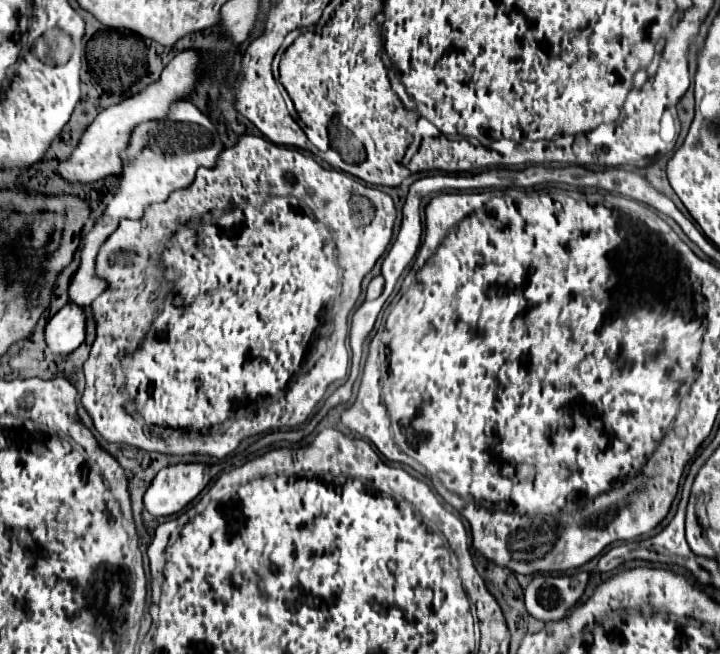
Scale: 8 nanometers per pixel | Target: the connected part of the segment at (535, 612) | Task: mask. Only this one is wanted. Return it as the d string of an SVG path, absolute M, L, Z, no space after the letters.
M587 572L573 574L571 578L537 574L525 588L525 608L537 620L561 620L579 602L583 596L579 590L583 590L587 582Z

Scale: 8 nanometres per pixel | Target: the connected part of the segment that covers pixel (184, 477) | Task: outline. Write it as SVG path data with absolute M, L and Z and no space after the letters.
M175 464L163 468L145 492L143 504L153 516L181 512L219 472L223 464Z

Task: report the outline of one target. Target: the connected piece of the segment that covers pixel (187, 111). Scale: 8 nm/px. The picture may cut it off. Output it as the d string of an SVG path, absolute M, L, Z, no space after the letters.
M189 100L175 102L169 116L157 122L145 122L133 130L131 146L123 154L123 178L121 186L113 194L107 204L103 216L95 222L93 230L87 234L81 248L81 266L69 286L69 298L79 306L91 306L93 298L97 298L107 282L95 274L95 256L101 244L113 234L119 226L119 220L131 218L139 220L145 214L145 208L157 202L165 202L171 192L187 188L199 166L213 168L217 164L217 156L223 152L223 142L217 134L213 122Z

